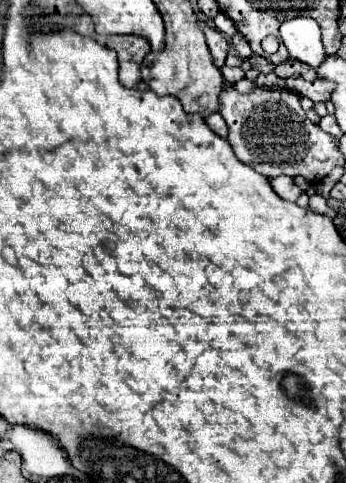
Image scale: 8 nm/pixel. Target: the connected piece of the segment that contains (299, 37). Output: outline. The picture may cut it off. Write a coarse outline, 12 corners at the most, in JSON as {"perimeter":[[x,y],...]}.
{"perimeter":[[309,17],[287,19],[281,39],[289,57],[313,69],[325,51],[319,25]]}

